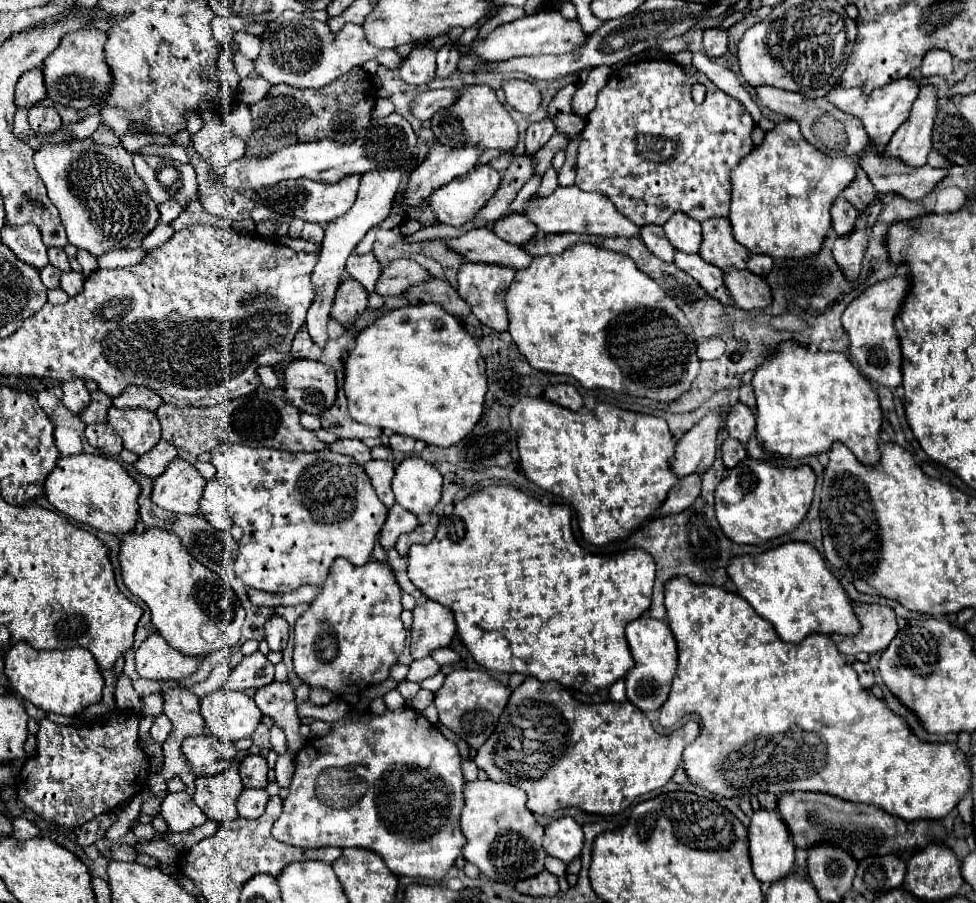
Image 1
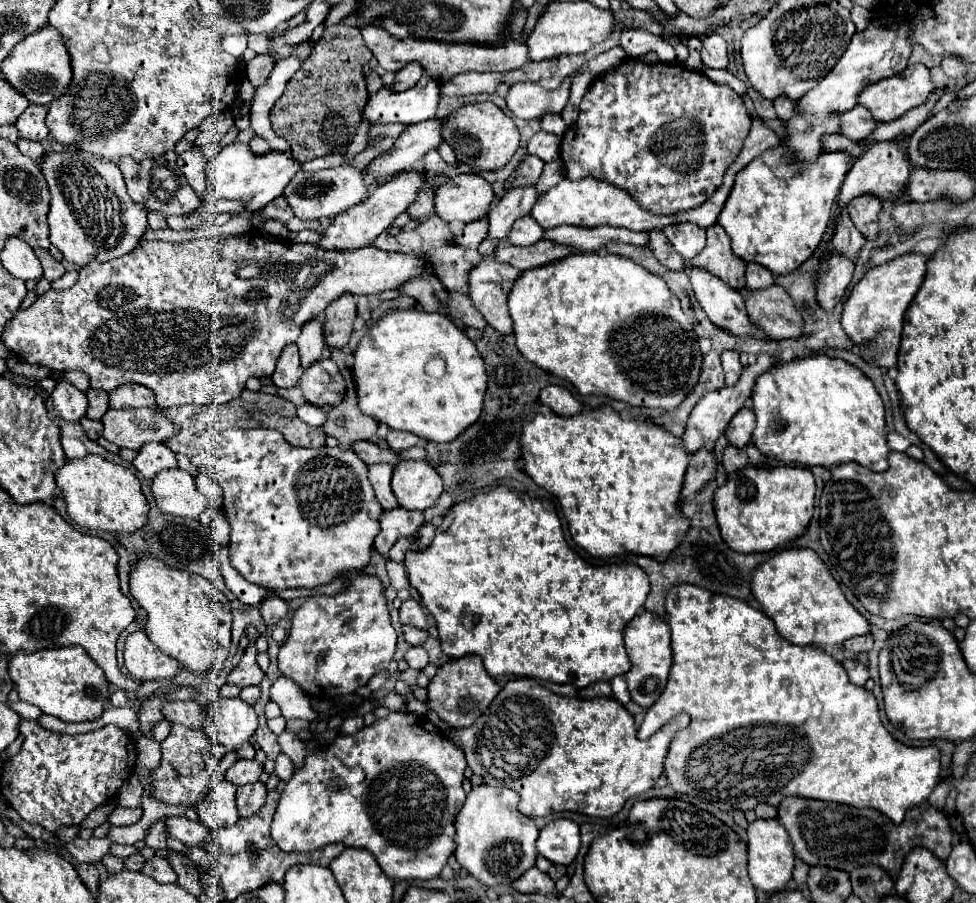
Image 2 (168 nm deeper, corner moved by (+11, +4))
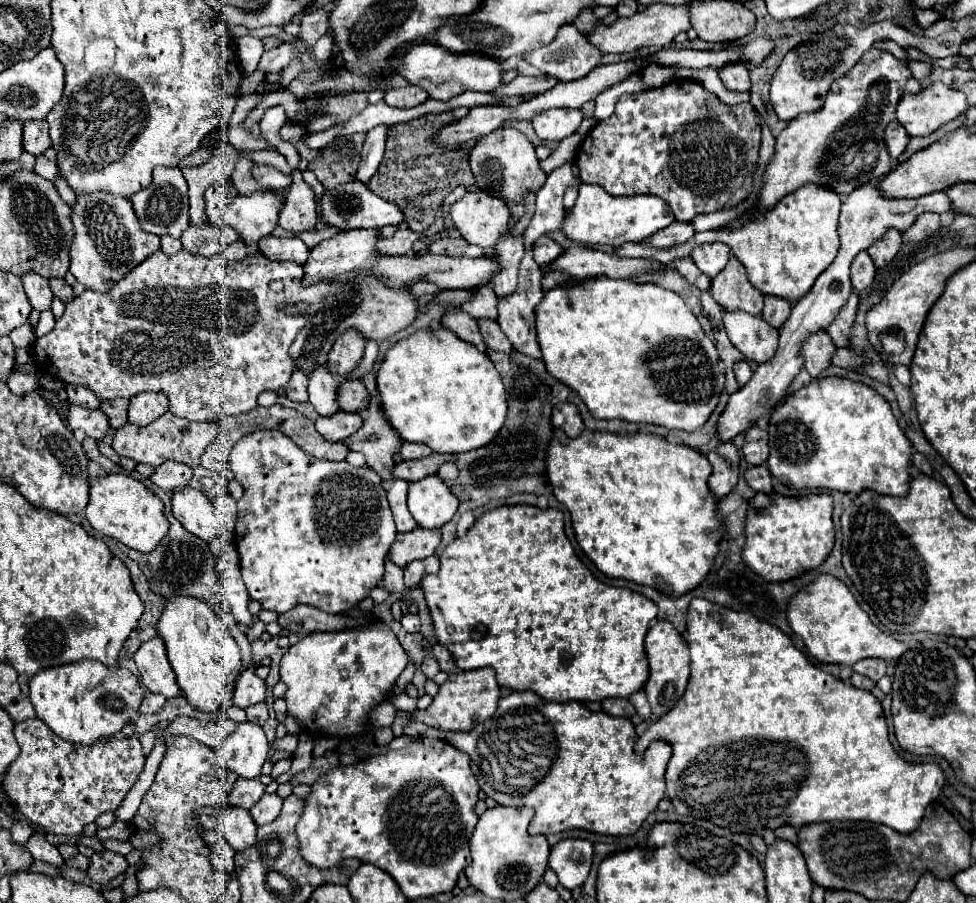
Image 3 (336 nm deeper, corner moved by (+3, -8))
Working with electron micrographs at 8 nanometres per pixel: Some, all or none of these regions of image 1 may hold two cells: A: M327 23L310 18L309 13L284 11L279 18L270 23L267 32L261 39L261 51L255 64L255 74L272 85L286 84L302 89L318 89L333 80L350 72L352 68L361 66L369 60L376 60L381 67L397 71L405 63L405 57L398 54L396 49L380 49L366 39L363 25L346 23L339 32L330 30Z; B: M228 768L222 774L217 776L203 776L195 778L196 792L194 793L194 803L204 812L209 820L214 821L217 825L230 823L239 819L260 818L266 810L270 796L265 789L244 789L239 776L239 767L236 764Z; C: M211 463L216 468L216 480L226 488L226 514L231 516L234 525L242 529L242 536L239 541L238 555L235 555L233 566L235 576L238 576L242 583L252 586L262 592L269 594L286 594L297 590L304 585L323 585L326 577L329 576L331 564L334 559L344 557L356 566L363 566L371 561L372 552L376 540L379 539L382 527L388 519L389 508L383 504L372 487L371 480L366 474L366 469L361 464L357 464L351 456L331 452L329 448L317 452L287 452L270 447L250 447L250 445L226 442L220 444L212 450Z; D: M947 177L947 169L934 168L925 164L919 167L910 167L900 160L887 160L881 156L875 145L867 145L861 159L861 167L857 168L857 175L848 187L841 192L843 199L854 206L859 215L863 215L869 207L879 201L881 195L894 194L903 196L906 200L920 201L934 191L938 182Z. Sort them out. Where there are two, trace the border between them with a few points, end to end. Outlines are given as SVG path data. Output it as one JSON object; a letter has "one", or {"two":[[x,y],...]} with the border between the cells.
{"A":"one","B":{"two":[[244,790],[239,794],[236,801],[239,816]]},"C":"one","D":{"two":[[860,167],[871,184],[881,194]]}}

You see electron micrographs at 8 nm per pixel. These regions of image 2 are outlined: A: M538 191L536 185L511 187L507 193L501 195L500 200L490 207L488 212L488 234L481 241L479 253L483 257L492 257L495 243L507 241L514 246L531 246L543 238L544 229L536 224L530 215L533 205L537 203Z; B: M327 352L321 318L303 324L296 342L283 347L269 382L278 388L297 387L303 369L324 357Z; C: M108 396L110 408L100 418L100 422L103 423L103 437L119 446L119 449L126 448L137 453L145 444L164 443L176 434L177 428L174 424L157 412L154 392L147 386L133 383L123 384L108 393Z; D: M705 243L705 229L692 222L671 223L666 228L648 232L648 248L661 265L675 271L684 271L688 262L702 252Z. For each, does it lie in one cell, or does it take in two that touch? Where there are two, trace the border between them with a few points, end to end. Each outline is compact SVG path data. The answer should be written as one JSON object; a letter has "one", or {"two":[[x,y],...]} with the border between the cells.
{"A":{"two":[[529,215],[519,217],[510,226],[506,240]]},"B":{"two":[[293,343],[297,346],[300,365],[303,368]]},"C":{"two":[[155,407],[132,407],[110,408]]},"D":{"two":[[662,229],[662,233],[670,245],[687,262]]}}

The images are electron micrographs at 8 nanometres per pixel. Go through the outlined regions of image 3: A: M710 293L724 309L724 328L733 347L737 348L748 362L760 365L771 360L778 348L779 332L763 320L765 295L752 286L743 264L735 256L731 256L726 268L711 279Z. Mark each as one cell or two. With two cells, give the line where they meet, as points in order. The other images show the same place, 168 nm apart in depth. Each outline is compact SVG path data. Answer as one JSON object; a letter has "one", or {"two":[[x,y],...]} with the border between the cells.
{"A":{"two":[[724,311],[739,310],[761,317]]}}

